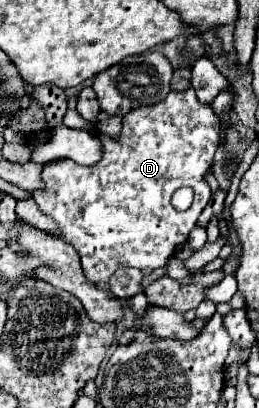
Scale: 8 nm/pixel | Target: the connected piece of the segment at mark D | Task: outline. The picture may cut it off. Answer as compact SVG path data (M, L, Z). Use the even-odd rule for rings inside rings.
M188 87L186 91L170 91L166 99L158 101L158 105L130 109L130 113L122 117L120 135L110 137L102 131L96 131L96 135L102 143L102 159L96 165L84 167L70 159L48 161L40 173L44 187L32 191L32 197L42 213L54 219L60 237L78 251L84 275L94 285L108 283L114 271L120 267L164 267L176 253L178 245L188 241L200 211L206 207L212 195L206 173L212 171L214 153L220 145L220 123L212 113L212 107L200 103L194 87ZM180 187L194 189L194 201L188 211L176 211L170 205L172 193Z

